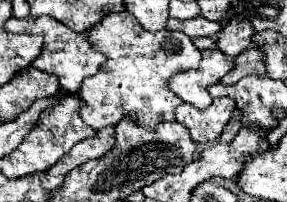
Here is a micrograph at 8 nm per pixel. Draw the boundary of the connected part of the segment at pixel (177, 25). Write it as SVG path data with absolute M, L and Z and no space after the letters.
M203 16L191 18L191 20L177 20L177 18L169 18L167 20L167 28L169 30L181 30L187 36L195 38L195 36L213 36L217 30L221 30L223 26L219 22L209 22Z

